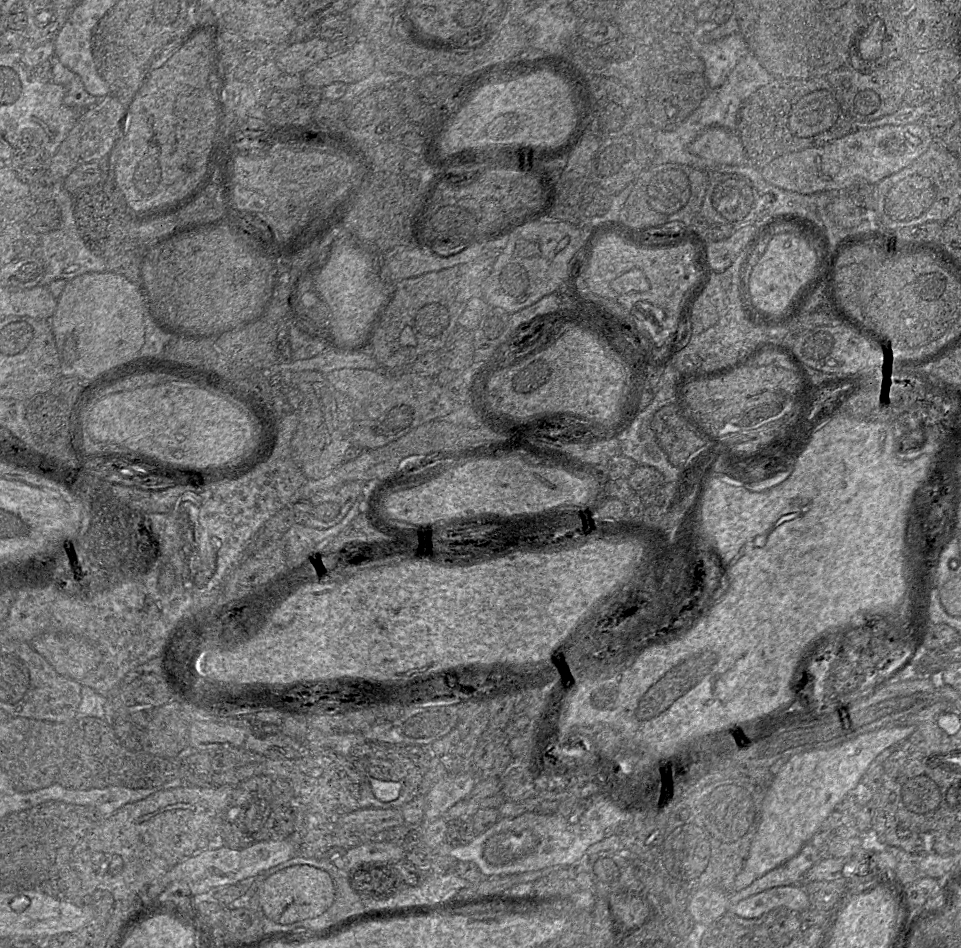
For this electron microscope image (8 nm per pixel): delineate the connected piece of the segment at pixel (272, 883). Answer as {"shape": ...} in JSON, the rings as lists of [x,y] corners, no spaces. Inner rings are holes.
{"shape":[[[296,864],[269,876],[260,886],[260,907],[267,918],[278,924],[293,924],[323,914],[335,899],[331,876],[323,869],[307,864]]]}

